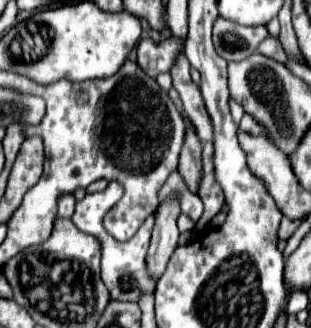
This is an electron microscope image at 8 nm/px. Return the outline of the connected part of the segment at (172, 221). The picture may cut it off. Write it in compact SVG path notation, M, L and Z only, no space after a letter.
M172 195L172 199L164 199L164 203L158 205L154 217L156 225L152 231L150 251L148 251L148 271L154 277L160 277L170 261L170 255L174 253L178 245L178 215L180 215L180 203L176 203L178 195Z

